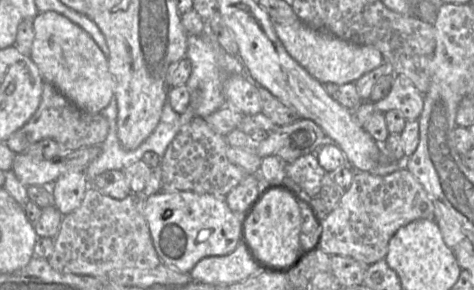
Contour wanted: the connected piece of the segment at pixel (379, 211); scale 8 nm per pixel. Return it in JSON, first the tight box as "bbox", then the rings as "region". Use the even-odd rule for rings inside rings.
{"bbox":[320,168,434,265],"region":[[[401,168],[384,176],[370,171],[355,171],[350,187],[342,195],[337,207],[322,220],[320,248],[330,256],[351,257],[365,265],[371,265],[385,258],[389,241],[399,228],[418,219],[434,219],[434,206],[424,187],[410,171]]]}

